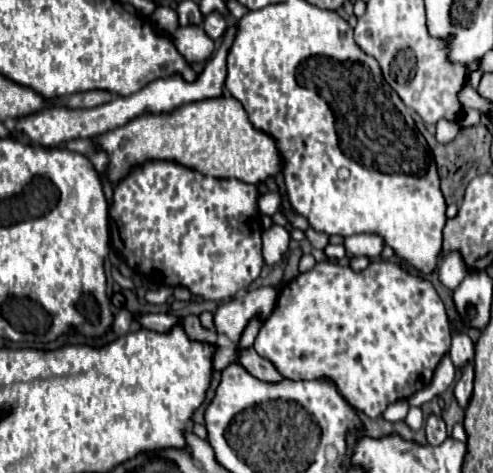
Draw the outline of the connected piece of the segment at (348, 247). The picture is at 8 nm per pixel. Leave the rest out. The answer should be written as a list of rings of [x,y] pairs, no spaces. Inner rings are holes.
[[[357,234],[357,236],[347,236],[343,240],[345,252],[349,258],[359,258],[365,256],[369,260],[377,258],[383,250],[383,240],[373,234]]]

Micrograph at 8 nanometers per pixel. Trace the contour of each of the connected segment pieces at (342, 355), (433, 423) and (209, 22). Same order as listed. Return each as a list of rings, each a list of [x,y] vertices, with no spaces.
[[[383,260],[371,262],[363,272],[319,262],[313,270],[299,274],[279,290],[277,304],[259,328],[253,348],[285,378],[331,378],[353,408],[369,418],[377,418],[389,404],[409,398],[431,382],[437,364],[451,348],[451,330],[441,298],[431,282],[421,276],[409,274],[401,266]]]
[[[431,414],[425,422],[425,434],[427,434],[427,442],[431,446],[439,446],[448,436],[445,432],[445,422],[439,416]]]
[[[211,12],[211,14],[207,14],[205,20],[203,20],[203,30],[205,30],[207,36],[213,38],[213,40],[221,38],[223,32],[225,32],[225,28],[227,28],[225,16],[219,14],[219,12]]]

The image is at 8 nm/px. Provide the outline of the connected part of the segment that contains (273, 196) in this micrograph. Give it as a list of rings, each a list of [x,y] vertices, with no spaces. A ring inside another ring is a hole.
[[[277,192],[263,194],[263,196],[259,196],[257,206],[259,206],[259,210],[261,210],[263,214],[275,214],[275,212],[279,210],[279,206],[281,206],[281,196],[279,196]]]

